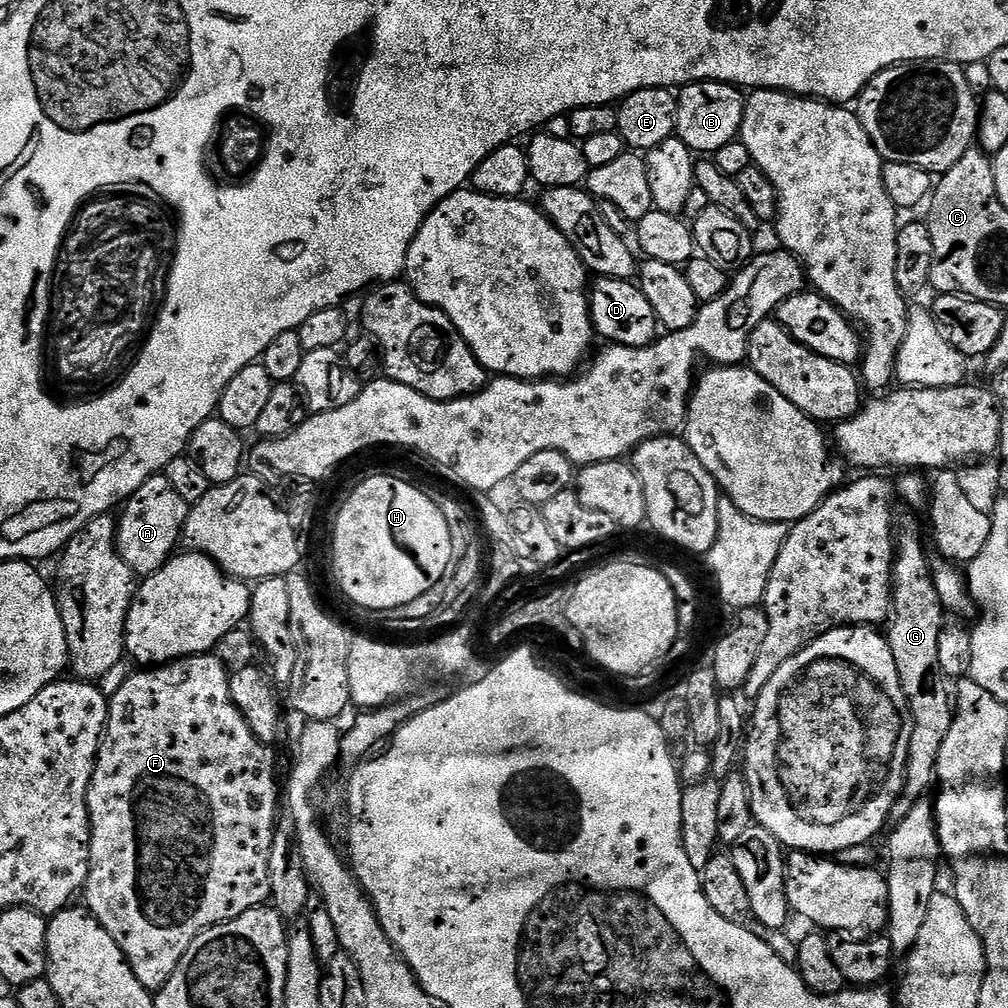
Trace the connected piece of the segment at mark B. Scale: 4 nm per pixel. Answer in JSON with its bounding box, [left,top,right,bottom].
[676,80,745,154]

